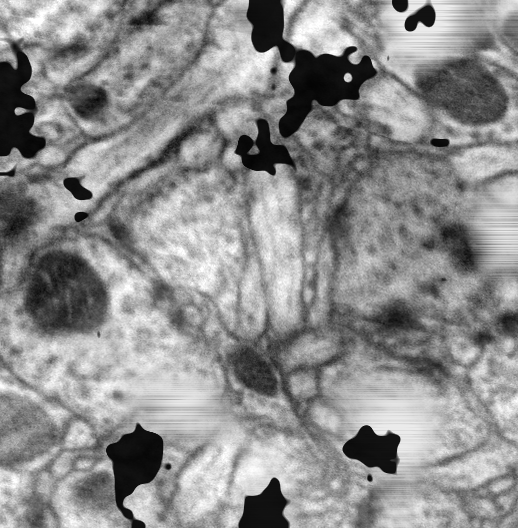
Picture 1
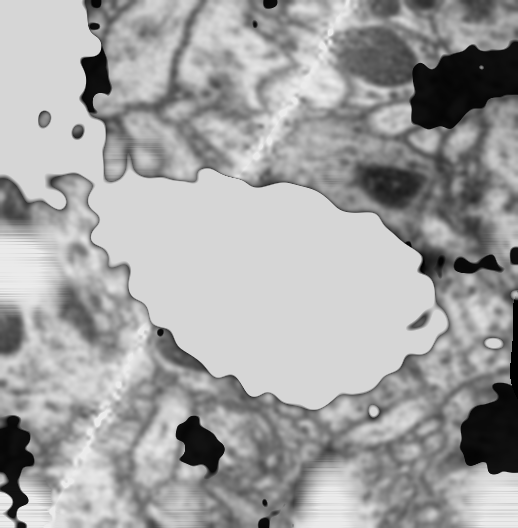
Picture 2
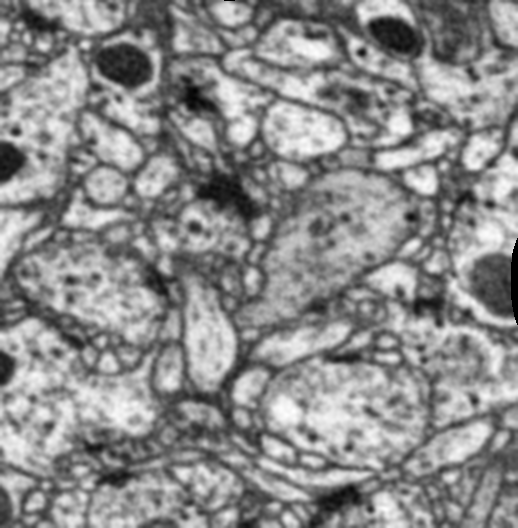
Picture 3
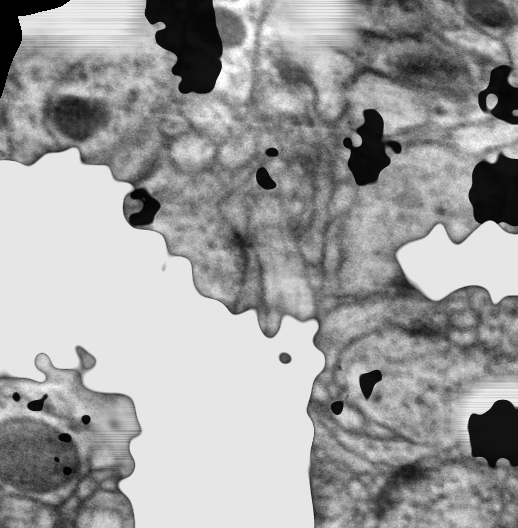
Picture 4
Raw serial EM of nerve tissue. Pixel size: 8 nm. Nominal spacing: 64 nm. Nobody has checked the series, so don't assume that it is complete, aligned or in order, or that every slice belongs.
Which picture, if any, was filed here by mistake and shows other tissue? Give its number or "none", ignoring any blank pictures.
none

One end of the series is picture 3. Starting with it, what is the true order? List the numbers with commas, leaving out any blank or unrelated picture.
3, 4, 1, 2

